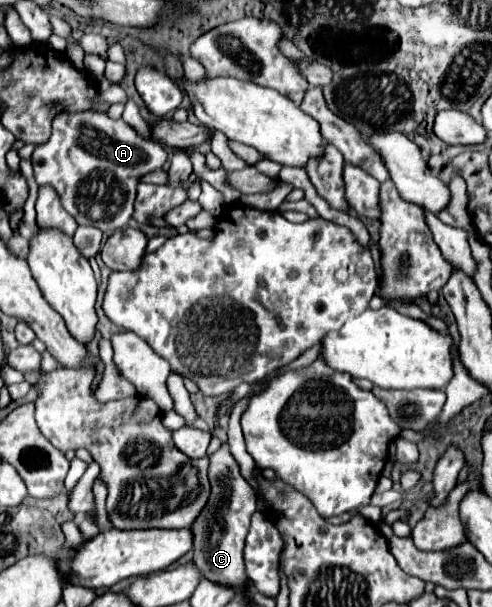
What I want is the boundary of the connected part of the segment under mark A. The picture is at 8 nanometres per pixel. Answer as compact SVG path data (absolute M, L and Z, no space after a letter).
M105 112L57 114L47 144L32 154L33 176L39 186L53 186L63 208L77 224L95 226L103 232L125 228L131 220L139 178L163 168L169 154L149 138L137 134L123 118L111 120Z

